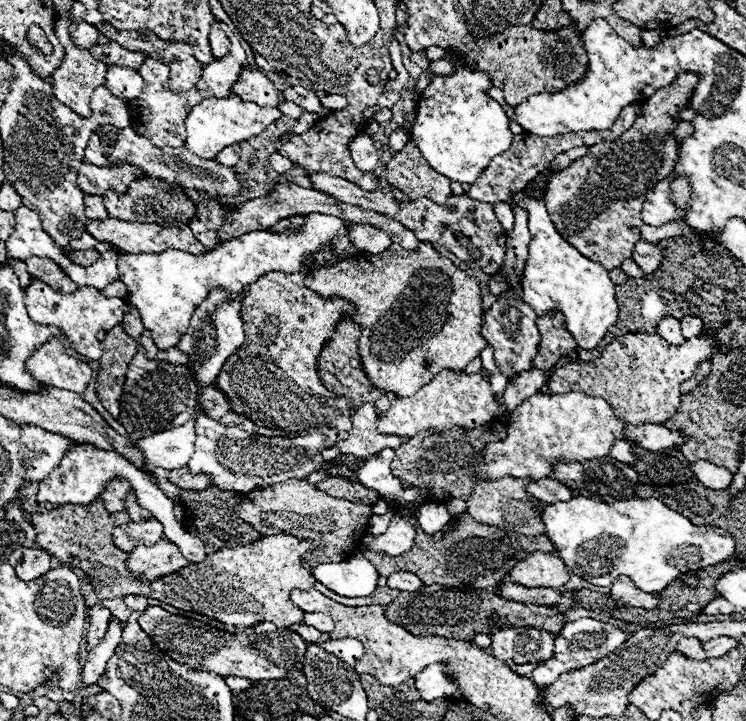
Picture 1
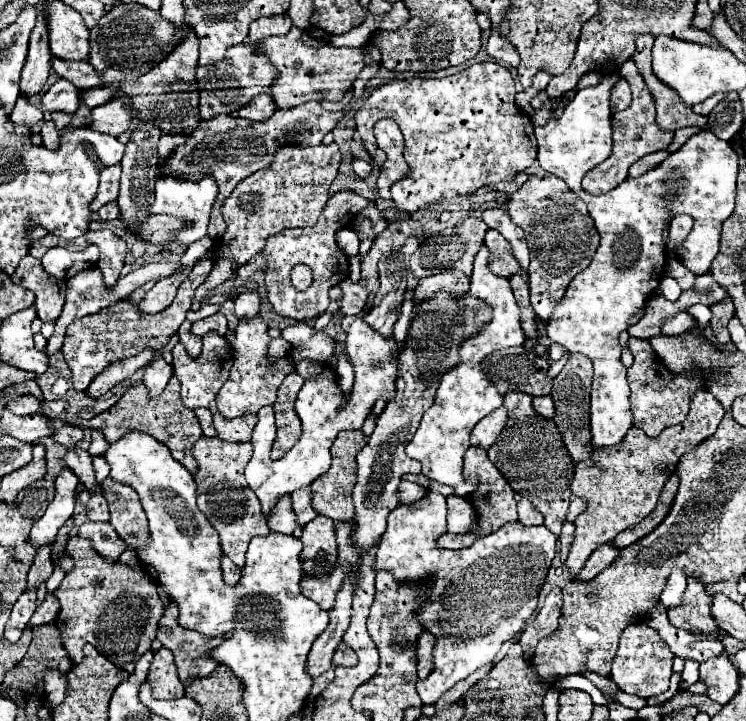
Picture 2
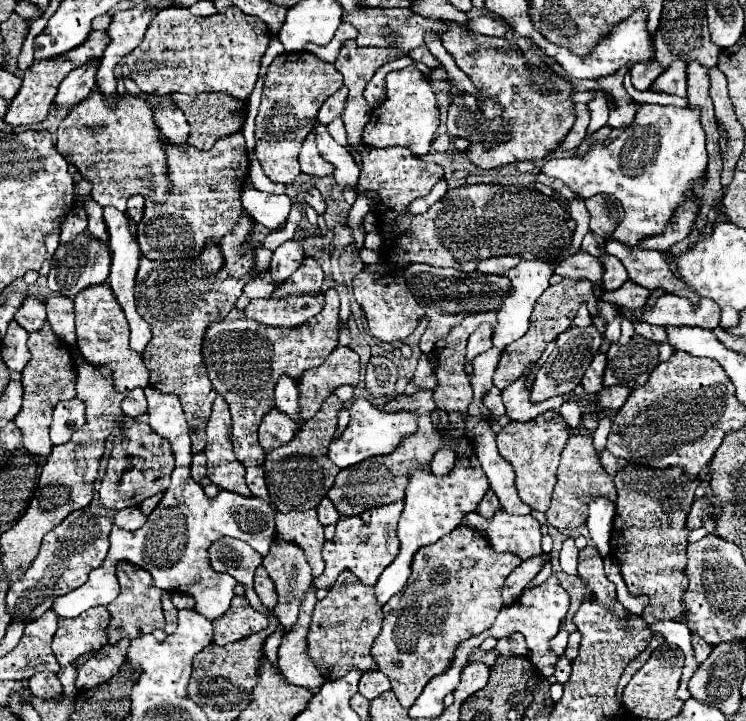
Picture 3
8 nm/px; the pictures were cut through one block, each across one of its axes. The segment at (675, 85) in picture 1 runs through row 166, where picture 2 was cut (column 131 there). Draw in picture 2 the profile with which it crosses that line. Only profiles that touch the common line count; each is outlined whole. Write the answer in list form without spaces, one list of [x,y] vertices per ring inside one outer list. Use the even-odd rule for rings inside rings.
[[[72,536],[66,550],[76,566],[66,574],[54,596],[60,600],[56,626],[62,632],[62,644],[68,650],[70,660],[74,664],[80,662],[80,648],[92,644],[102,656],[132,674],[140,656],[150,650],[158,622],[164,614],[156,582],[142,572],[142,568],[128,568],[128,564],[120,564],[118,560],[104,560],[86,538]]]

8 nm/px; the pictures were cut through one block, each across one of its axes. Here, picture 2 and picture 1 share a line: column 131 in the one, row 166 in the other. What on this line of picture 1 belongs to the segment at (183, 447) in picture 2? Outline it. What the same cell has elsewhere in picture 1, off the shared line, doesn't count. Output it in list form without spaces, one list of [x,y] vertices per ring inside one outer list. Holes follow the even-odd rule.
[[[408,142],[388,164],[388,182],[408,194],[412,200],[428,198],[436,204],[444,204],[452,196],[450,180],[438,174],[420,154],[420,150]]]

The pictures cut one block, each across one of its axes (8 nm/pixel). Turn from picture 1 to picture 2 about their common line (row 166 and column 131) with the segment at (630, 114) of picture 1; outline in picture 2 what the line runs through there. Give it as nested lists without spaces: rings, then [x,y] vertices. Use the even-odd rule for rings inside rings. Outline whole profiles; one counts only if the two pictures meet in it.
[[[107,477],[101,484],[110,512],[110,524],[132,550],[148,542],[148,524],[136,490]]]

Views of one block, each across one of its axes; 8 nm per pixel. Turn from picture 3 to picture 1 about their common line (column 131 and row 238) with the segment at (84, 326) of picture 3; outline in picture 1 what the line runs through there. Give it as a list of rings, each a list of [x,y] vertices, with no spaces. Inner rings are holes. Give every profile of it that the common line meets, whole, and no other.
[[[346,222],[346,226],[348,226],[348,232],[350,232],[350,242],[352,242],[352,246],[356,250],[362,250],[362,252],[384,252],[384,248],[388,248],[392,244],[390,236],[384,230],[374,228],[370,224]]]

